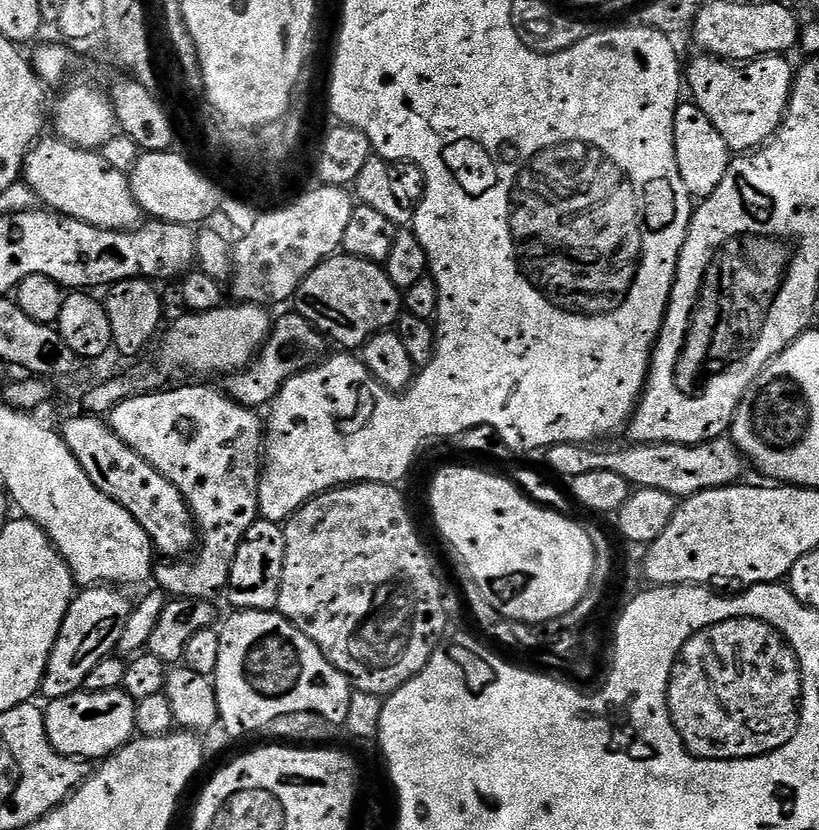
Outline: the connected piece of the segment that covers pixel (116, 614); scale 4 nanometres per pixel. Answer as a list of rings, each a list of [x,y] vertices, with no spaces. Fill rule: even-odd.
[[[93,586],[75,593],[62,622],[62,630],[58,630],[54,650],[50,650],[50,662],[40,683],[39,695],[44,696],[45,701],[66,698],[81,691],[86,674],[90,674],[102,658],[113,655],[119,649],[122,630],[133,606],[133,601],[127,600],[120,592],[123,591],[116,586]]]

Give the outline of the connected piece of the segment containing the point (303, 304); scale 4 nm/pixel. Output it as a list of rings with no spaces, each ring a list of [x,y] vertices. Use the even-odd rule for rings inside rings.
[[[337,254],[324,260],[300,284],[294,297],[295,311],[324,333],[329,341],[341,344],[344,350],[360,350],[368,343],[371,336],[391,329],[402,315],[402,292],[390,282],[387,271],[372,260],[363,260],[357,256]]]

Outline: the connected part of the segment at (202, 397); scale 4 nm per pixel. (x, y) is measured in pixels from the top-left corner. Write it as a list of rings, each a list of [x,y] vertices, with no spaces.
[[[196,382],[200,384],[184,384],[181,388],[168,388],[157,390],[154,392],[146,392],[143,396],[135,396],[134,398],[126,398],[122,402],[118,402],[118,406],[114,406],[114,410],[107,413],[106,419],[108,425],[114,430],[114,434],[118,434],[118,438],[122,438],[122,442],[126,442],[126,446],[130,446],[130,450],[137,452],[142,458],[146,458],[146,462],[150,462],[150,466],[154,466],[154,470],[158,470],[167,480],[174,482],[174,486],[178,486],[178,490],[183,494],[184,501],[187,502],[188,508],[192,511],[192,516],[196,520],[198,529],[198,551],[191,558],[181,559],[179,562],[160,562],[154,568],[154,580],[159,587],[168,593],[169,597],[179,598],[181,600],[211,600],[217,599],[216,595],[223,593],[228,586],[230,578],[230,570],[234,566],[234,554],[238,554],[238,546],[242,542],[242,538],[246,534],[246,530],[250,530],[250,526],[260,516],[260,507],[258,506],[258,490],[260,489],[260,474],[262,471],[262,457],[266,447],[266,424],[262,419],[261,413],[254,408],[247,408],[233,400],[227,391],[211,388],[211,383]]]

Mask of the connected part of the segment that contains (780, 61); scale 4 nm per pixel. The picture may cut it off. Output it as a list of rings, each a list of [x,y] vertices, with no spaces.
[[[696,54],[692,65],[686,68],[686,88],[692,91],[691,99],[714,122],[714,130],[722,134],[729,150],[736,154],[747,154],[768,140],[780,128],[788,109],[788,100],[792,96],[794,64],[788,61],[787,55],[759,56],[757,60],[741,62],[739,60],[721,60],[719,56]]]

